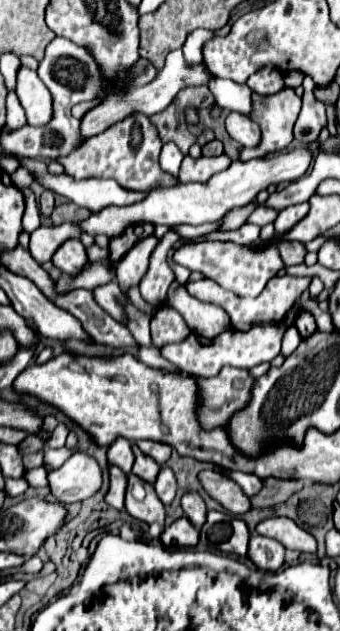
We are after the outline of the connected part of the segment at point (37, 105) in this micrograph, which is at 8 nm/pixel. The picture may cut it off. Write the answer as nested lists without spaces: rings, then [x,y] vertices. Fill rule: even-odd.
[[[25,66],[17,70],[17,96],[25,108],[29,124],[47,124],[51,118],[51,94],[35,70],[29,70]]]

